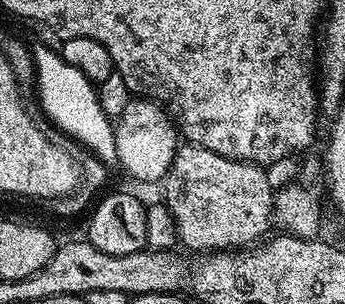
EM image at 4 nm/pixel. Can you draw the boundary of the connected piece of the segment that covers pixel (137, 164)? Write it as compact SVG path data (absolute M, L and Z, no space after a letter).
M131 97L128 108L120 112L113 123L117 165L123 166L138 182L158 182L165 179L180 145L178 127L165 108L153 98Z

